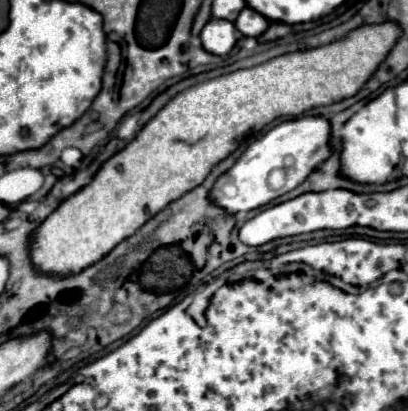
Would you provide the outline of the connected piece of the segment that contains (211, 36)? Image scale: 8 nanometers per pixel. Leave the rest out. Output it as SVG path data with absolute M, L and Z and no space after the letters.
M211 18L199 36L201 36L203 48L207 52L219 54L219 56L227 54L237 42L237 30L235 30L233 22L225 22L225 20L217 20L217 18Z

